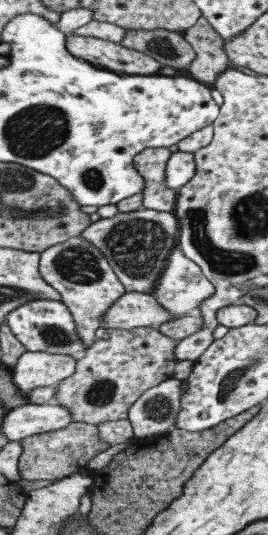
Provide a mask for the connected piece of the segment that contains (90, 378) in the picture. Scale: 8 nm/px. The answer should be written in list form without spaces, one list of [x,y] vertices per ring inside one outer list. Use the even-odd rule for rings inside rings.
[[[156,326],[129,330],[107,329],[105,331],[109,334],[109,338],[96,339],[89,348],[86,348],[83,358],[76,360],[75,372],[63,379],[57,386],[57,402],[71,413],[72,422],[98,425],[101,422],[126,419],[128,410],[143,395],[143,392],[174,377],[177,362],[174,348],[179,340],[164,336],[158,332]]]

